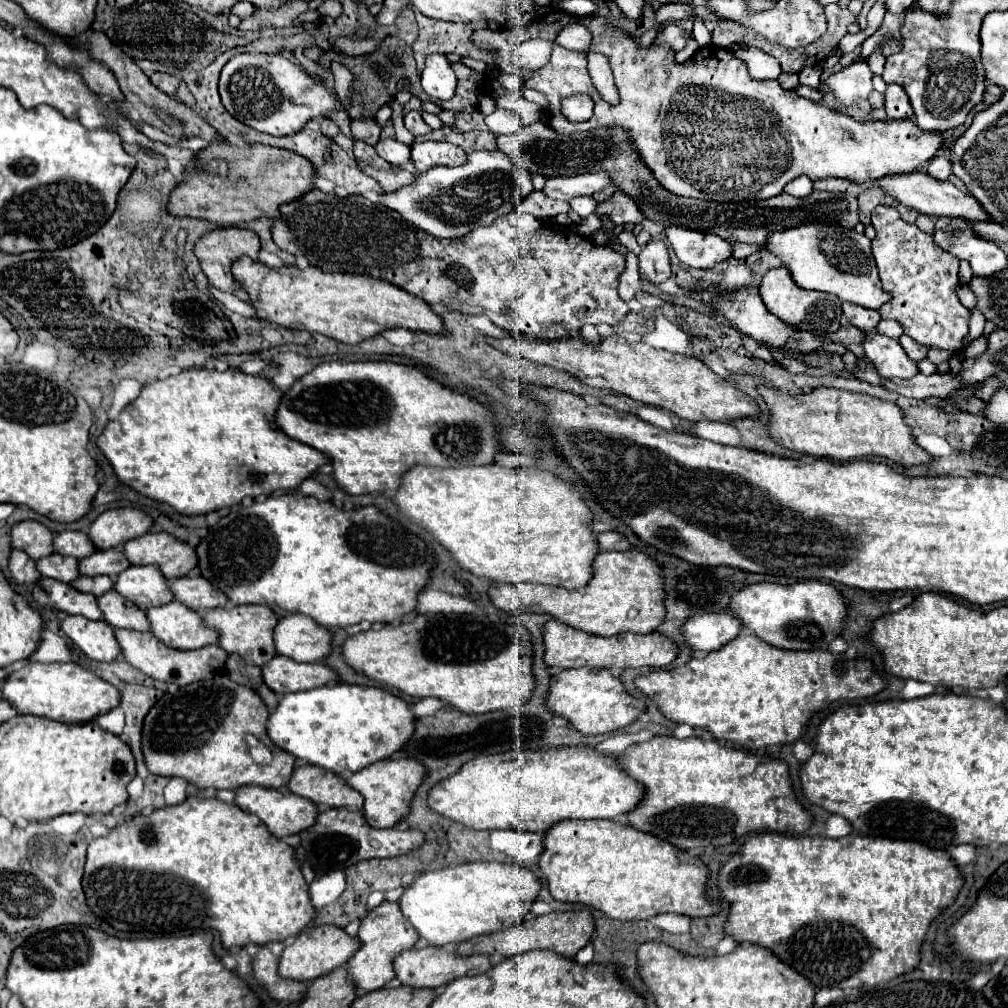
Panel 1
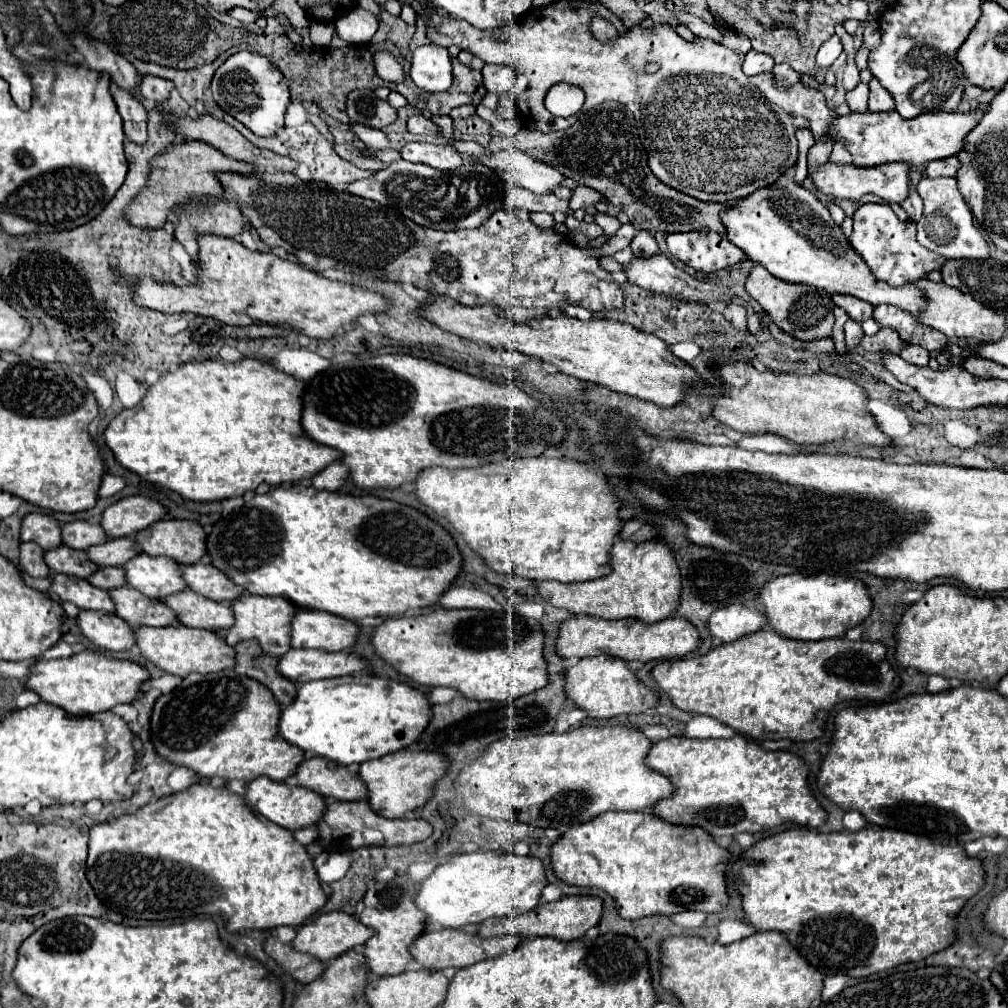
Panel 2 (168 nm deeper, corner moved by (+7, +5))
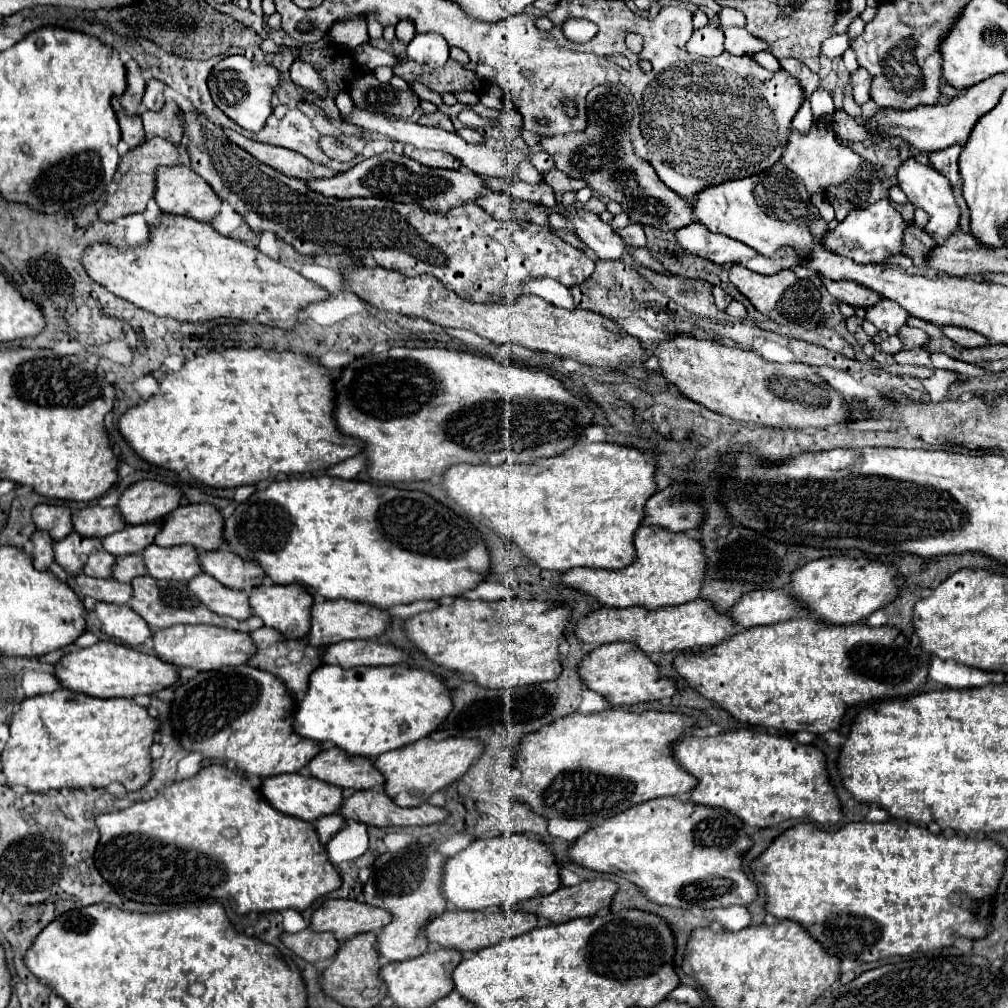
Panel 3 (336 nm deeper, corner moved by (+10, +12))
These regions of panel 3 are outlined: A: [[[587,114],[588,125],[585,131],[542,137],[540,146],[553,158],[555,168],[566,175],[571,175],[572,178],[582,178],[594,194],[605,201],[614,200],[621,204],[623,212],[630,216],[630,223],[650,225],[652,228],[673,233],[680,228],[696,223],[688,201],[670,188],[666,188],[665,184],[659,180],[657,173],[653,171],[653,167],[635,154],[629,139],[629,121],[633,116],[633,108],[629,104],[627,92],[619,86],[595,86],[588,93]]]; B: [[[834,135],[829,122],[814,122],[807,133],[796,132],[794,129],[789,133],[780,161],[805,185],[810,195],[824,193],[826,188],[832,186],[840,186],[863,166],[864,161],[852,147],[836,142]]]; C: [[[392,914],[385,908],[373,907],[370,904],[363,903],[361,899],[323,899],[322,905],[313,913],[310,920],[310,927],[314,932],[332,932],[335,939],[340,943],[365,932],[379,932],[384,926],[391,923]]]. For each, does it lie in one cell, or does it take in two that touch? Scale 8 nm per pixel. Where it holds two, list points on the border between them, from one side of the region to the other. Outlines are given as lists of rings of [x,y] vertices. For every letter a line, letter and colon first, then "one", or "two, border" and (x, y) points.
A: one
B: one
C: one

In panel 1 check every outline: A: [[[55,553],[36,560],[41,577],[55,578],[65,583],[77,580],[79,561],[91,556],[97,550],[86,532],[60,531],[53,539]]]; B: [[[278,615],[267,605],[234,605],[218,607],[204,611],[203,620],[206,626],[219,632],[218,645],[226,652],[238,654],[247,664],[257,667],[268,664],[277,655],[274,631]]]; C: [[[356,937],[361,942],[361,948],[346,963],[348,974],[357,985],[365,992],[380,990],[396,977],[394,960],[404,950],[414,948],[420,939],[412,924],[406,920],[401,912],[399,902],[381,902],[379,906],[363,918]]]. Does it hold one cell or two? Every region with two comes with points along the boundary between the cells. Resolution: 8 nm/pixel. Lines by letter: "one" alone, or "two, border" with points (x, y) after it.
A: two, border (55, 553), (70, 555), (80, 560)
B: one
C: one

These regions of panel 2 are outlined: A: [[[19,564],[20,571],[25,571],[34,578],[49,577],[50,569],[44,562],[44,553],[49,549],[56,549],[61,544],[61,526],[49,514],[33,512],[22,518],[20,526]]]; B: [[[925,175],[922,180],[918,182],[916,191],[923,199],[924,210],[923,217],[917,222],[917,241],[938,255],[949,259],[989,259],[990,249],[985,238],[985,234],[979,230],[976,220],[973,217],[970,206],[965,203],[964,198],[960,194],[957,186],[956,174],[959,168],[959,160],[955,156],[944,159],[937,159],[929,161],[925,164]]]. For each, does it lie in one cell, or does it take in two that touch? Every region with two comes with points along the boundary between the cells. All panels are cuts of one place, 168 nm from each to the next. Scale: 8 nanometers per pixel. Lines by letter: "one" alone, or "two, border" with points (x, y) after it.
A: two, border (20, 542), (35, 542), (45, 551)
B: two, border (927, 176), (949, 175), (954, 178)

